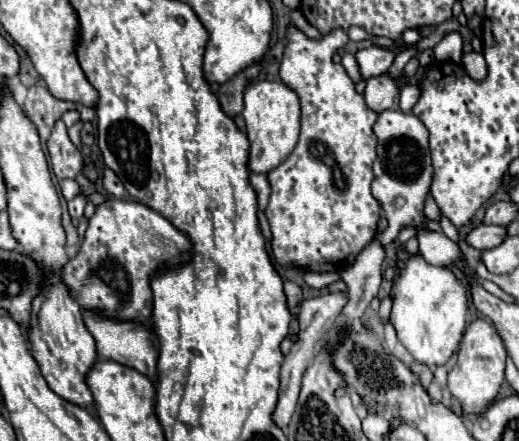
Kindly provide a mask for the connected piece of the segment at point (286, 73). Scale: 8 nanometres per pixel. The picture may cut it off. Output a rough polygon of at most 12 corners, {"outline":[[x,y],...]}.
{"outline":[[287,26],[279,76],[301,100],[269,172],[281,266],[343,272],[377,232],[377,114]]}

